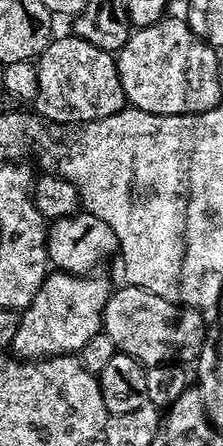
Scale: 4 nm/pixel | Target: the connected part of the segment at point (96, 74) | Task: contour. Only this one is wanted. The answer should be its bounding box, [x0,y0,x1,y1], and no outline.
[32,33,127,127]

